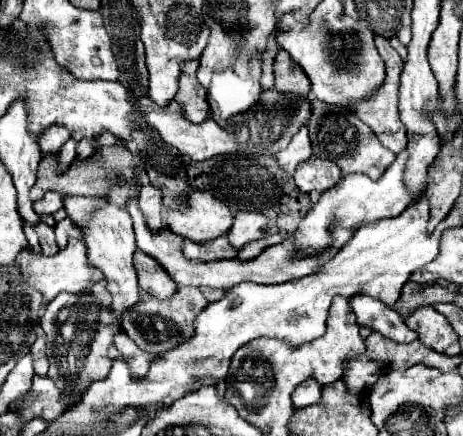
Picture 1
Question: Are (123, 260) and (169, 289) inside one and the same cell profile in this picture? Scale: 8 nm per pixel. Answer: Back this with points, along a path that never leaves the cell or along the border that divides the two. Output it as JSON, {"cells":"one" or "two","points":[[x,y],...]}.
{"cells":"two","points":[[138,249],[134,253],[133,264],[138,276],[138,283],[140,289],[142,289],[142,293]]}

